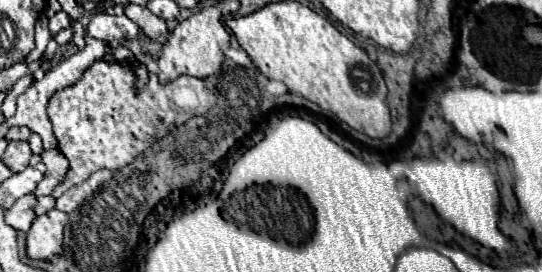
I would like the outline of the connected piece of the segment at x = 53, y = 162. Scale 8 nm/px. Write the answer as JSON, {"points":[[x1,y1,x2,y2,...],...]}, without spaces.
{"points":[[52,149,52,151,44,151,44,163,48,167,44,179,38,183,38,187,34,189,34,195,36,197,42,197,42,195,50,195,52,189,64,179,64,173,68,171,68,161,64,161,64,155,58,151,58,149]]}

